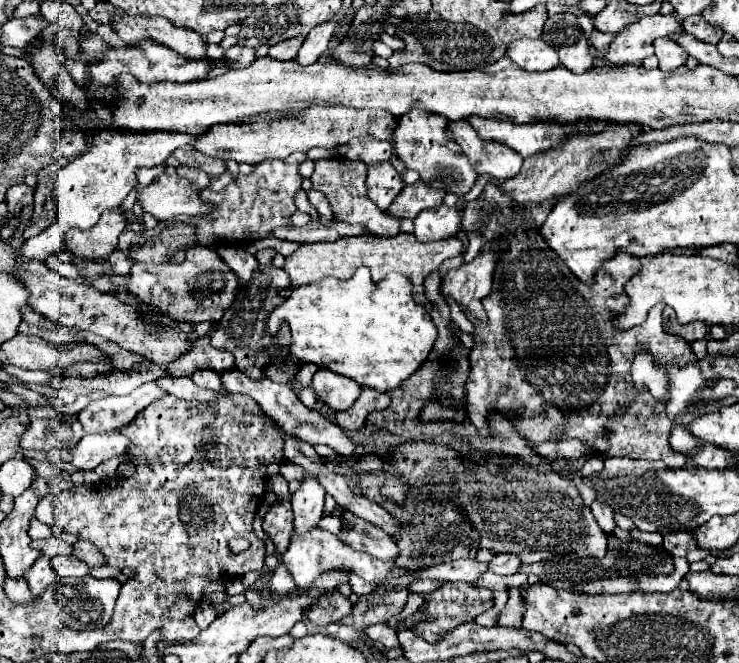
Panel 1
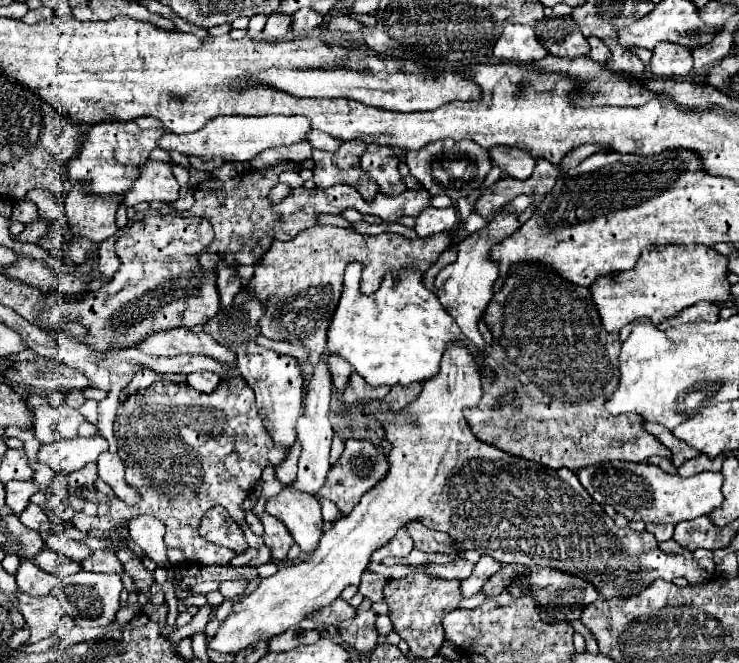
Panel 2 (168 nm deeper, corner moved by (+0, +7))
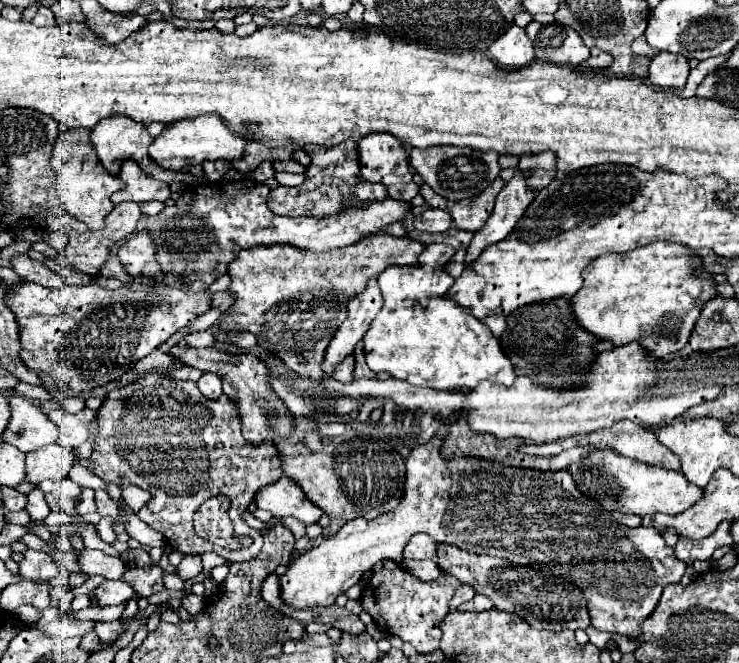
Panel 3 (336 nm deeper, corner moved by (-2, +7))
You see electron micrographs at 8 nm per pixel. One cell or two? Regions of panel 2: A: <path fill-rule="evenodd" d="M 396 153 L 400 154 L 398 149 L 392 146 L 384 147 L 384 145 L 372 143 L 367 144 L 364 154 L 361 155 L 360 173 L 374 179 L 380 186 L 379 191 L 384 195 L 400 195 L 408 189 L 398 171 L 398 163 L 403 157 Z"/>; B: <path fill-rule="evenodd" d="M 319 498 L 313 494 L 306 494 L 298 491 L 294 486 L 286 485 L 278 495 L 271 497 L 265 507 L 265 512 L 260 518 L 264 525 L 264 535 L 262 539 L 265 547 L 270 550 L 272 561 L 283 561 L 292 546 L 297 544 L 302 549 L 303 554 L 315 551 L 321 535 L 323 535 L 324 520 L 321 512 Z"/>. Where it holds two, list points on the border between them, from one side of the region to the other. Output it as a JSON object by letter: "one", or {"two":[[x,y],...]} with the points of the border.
{"A":"one","B":{"two":[[265,512],[267,511],[275,516],[285,526],[295,543]]}}

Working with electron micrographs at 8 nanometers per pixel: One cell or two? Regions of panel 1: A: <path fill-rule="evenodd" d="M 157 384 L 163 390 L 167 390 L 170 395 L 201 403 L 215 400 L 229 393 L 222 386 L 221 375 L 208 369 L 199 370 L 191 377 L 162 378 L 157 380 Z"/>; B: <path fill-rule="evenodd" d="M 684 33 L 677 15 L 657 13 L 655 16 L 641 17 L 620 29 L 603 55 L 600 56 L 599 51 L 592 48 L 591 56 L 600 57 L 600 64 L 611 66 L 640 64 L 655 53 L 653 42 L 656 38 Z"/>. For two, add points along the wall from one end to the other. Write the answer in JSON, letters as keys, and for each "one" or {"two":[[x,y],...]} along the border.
{"A":{"two":[[191,377],[200,387],[222,388]]},"B":"one"}

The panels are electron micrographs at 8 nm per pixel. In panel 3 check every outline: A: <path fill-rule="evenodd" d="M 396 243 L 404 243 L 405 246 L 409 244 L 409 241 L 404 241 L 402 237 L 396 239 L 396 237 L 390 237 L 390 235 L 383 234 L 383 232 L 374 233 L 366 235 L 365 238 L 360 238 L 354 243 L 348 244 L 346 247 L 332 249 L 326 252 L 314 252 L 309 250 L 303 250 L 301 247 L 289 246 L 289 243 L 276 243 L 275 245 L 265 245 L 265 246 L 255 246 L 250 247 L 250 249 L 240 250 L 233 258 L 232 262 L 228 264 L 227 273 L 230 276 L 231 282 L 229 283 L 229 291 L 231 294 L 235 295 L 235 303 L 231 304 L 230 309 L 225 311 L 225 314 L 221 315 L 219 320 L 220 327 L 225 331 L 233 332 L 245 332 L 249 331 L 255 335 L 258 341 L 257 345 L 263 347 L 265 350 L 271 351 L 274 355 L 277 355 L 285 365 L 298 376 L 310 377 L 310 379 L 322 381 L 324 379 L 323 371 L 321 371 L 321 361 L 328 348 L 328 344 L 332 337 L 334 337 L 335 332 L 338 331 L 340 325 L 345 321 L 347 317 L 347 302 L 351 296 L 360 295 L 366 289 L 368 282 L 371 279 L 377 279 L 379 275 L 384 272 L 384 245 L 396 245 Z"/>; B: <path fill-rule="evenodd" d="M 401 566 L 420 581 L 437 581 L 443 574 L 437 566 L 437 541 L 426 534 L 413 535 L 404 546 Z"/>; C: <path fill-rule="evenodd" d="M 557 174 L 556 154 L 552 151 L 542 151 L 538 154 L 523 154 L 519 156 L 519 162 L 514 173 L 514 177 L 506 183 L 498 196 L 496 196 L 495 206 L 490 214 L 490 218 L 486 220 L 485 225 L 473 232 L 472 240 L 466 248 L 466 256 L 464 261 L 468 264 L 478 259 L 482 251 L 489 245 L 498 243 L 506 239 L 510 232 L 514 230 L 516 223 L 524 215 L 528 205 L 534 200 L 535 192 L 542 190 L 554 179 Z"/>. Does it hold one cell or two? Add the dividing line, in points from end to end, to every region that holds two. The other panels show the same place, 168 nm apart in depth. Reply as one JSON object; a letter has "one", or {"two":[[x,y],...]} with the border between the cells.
{"A":"one","B":{"two":[[403,560],[432,558],[436,562]]},"C":{"two":[[516,169],[520,171],[524,176],[525,182],[535,191]]}}

